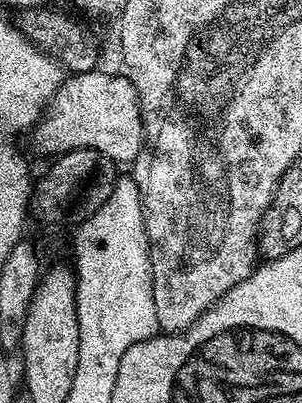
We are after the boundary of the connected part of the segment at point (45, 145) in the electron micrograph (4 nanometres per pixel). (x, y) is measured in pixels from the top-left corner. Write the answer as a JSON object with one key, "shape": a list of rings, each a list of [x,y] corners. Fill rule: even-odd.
{"shape":[[[101,68],[67,76],[32,129],[34,141],[49,155],[70,149],[95,149],[116,163],[132,163],[144,144],[142,104],[130,78],[118,73],[102,73]]]}

